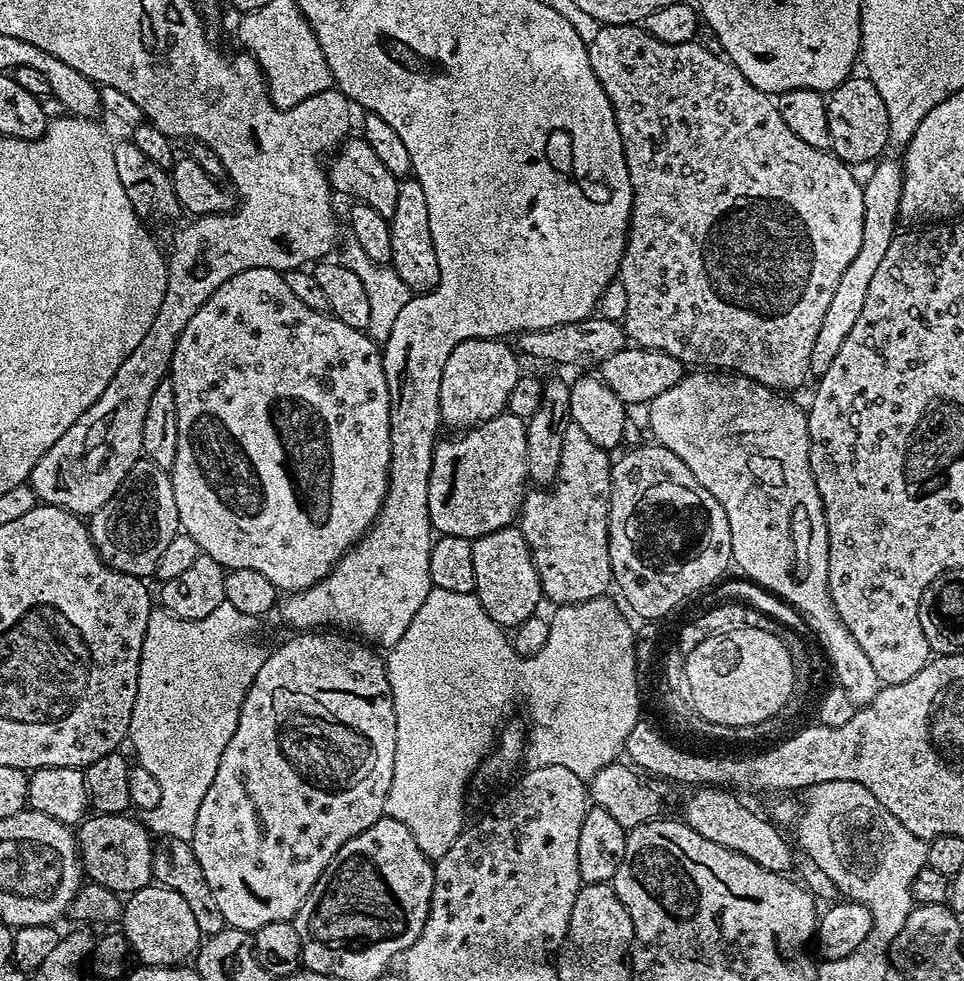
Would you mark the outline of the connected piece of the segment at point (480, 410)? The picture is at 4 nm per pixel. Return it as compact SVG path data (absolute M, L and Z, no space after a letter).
M500 338L467 340L454 346L450 358L446 358L438 390L440 419L447 427L449 424L456 428L452 430L474 428L507 409L510 392L522 375L514 348L513 352L508 342Z

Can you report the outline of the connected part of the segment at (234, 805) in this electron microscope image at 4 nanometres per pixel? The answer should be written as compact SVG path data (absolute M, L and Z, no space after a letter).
M308 630L303 634L292 634L285 644L278 645L273 652L269 651L265 655L258 674L254 674L252 685L244 695L238 726L234 726L234 738L226 742L226 750L222 750L222 762L218 762L218 770L214 774L214 782L210 782L210 790L206 790L202 806L198 806L198 822L194 822L194 838L190 842L202 866L202 874L206 874L206 883L218 901L218 907L222 909L222 918L227 927L254 934L262 926L270 926L270 922L291 921L295 917L302 902L306 902L310 890L314 890L314 882L318 882L326 866L330 866L334 854L338 854L338 850L342 850L350 838L362 834L385 815L386 794L390 794L390 782L394 778L395 745L394 702L388 670L379 651L336 630Z

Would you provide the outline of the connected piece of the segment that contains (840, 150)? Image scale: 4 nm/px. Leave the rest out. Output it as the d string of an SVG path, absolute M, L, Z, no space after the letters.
M867 75L849 76L837 88L827 93L826 103L832 143L830 151L833 156L849 166L857 166L856 164L871 165L885 155L884 148L889 147L890 130L890 122L886 118L886 102L882 102L882 94L878 94L874 82L870 82Z

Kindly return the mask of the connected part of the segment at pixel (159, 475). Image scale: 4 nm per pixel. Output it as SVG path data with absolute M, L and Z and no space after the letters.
M147 458L136 461L136 467L126 474L122 486L118 486L116 494L108 502L102 505L97 512L93 512L87 517L88 534L92 539L92 545L98 550L98 554L103 558L104 563L110 565L114 570L122 574L148 578L155 573L158 558L162 558L166 546L180 531L180 519L178 518L178 502L174 502L174 486L172 477L167 471Z

